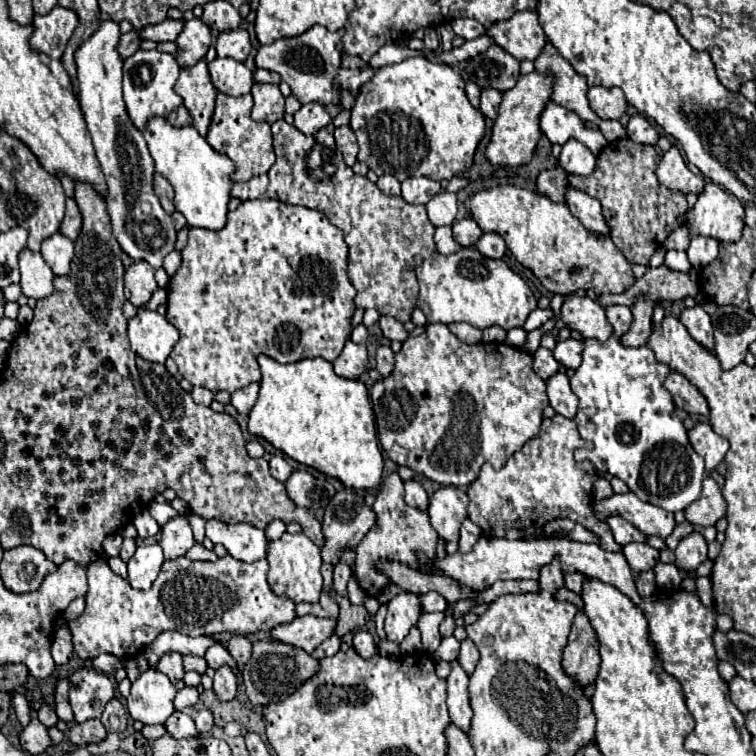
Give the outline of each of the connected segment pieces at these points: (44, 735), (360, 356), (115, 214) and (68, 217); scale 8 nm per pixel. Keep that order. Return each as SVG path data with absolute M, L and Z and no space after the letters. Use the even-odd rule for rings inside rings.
M31 707L30 723L21 731L19 739L21 739L23 749L29 751L31 755L41 755L53 745L49 733L47 733L47 727L43 727L43 723L39 723L37 711L33 707Z
M347 341L341 355L333 361L335 373L345 379L359 379L359 375L367 371L367 365L369 365L367 347L357 345L353 341Z
M101 21L101 27L79 45L75 51L77 81L79 81L79 105L87 123L89 137L93 141L101 171L107 179L107 213L111 217L113 235L121 249L135 261L147 261L153 269L163 267L165 255L175 251L175 227L171 215L167 215L153 193L153 163L147 143L141 131L127 115L121 77L123 59L117 51L121 31L115 21Z
M67 199L67 209L65 209L65 219L61 223L61 229L59 229L63 235L67 235L69 239L77 239L79 231L81 231L81 213L79 213L79 207L75 203L75 199Z

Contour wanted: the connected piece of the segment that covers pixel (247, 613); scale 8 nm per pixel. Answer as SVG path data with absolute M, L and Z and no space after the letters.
M183 555L163 563L149 591L137 591L99 559L87 567L89 591L85 611L81 617L67 623L75 653L85 661L101 653L127 659L137 657L143 645L151 643L151 639L167 629L199 637L217 633L251 635L287 625L297 617L295 601L273 593L267 583L267 571L267 559L243 563L225 555L215 563L205 563L191 561Z

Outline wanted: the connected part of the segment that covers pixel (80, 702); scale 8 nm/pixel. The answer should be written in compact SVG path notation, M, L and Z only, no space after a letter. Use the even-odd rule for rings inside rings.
M81 669L71 675L69 703L75 713L77 723L101 717L105 705L115 697L113 683L109 675L97 669Z

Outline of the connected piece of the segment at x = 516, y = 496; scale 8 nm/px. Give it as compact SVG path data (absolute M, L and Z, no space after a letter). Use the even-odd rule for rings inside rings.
M555 415L543 419L537 437L529 439L521 451L513 453L501 469L485 463L477 479L467 487L469 519L487 537L525 539L555 519L571 519L597 535L597 545L605 551L621 551L611 529L591 513L591 475L597 481L597 469L589 461L577 463L573 451L583 445L573 419Z

